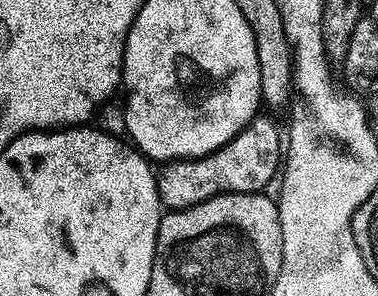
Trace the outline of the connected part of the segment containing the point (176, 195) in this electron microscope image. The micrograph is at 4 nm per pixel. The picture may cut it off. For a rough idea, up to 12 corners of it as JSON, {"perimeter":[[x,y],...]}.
{"perimeter":[[257,116],[233,140],[158,171],[172,210],[266,191],[285,142]]}

